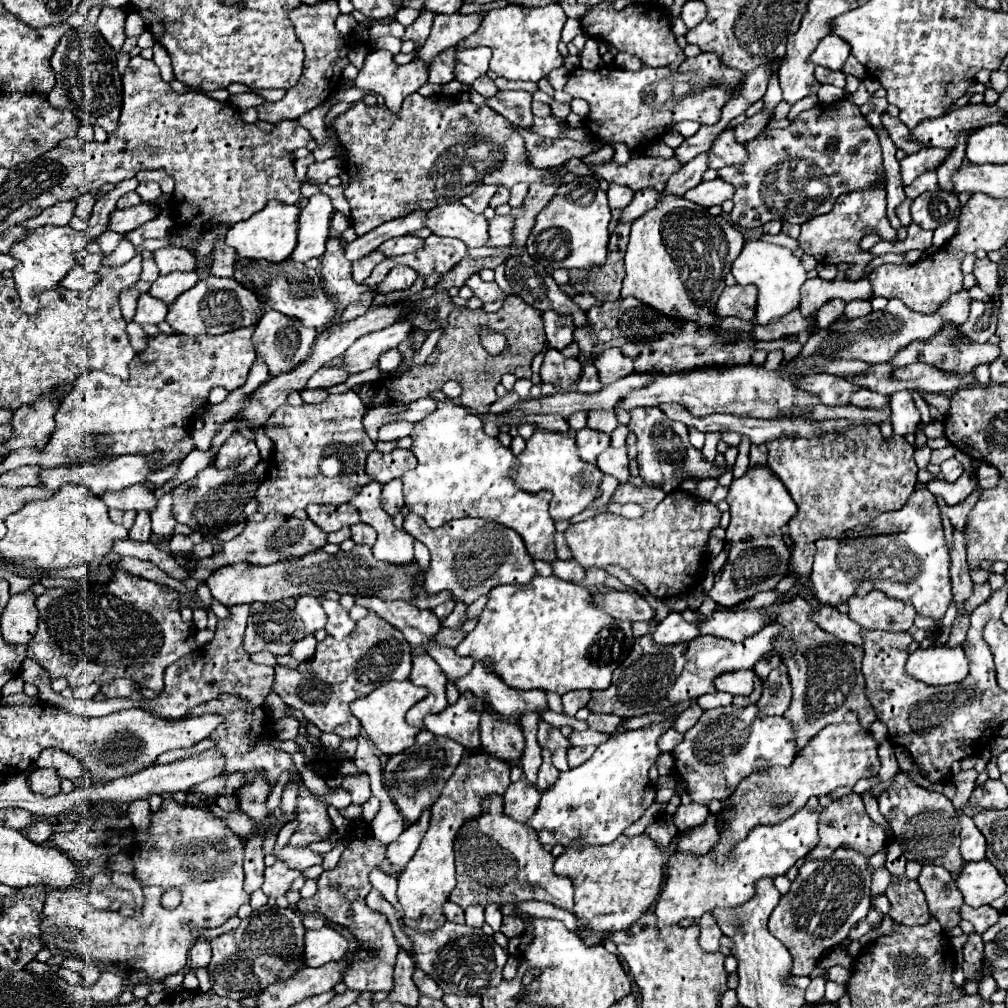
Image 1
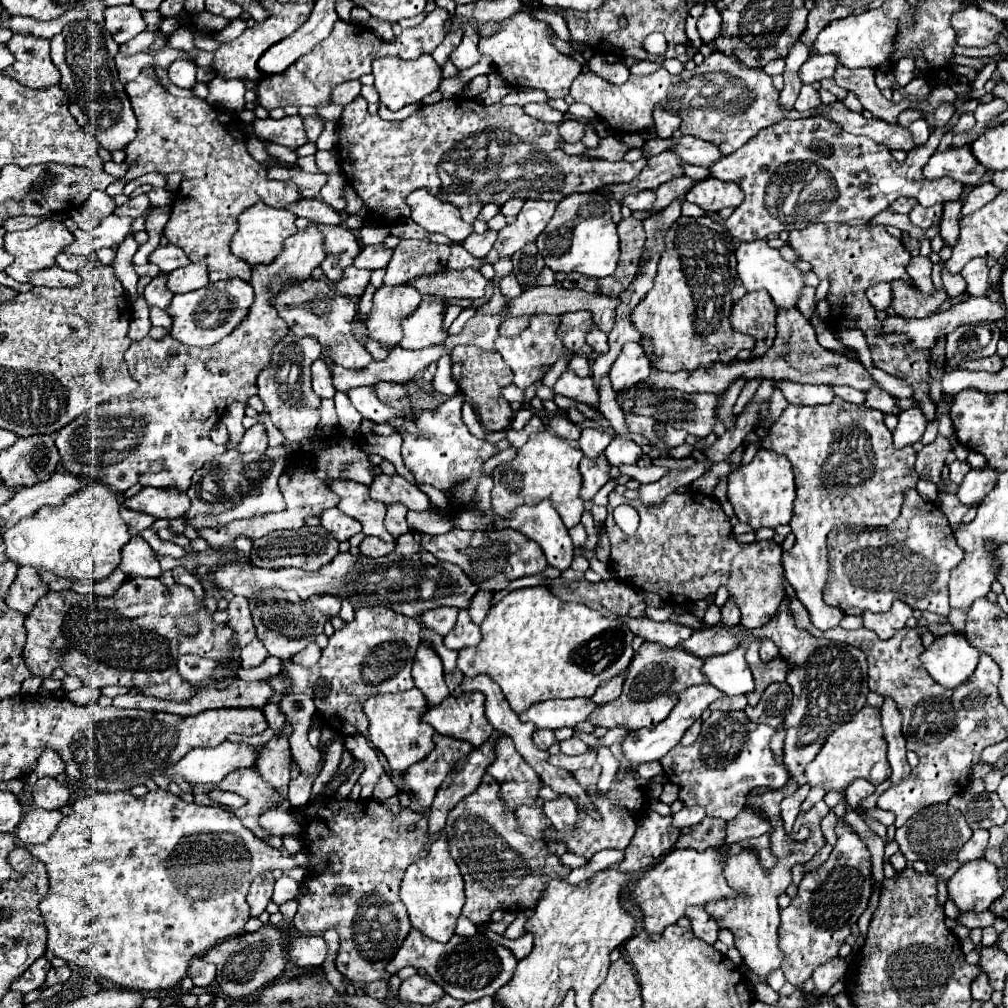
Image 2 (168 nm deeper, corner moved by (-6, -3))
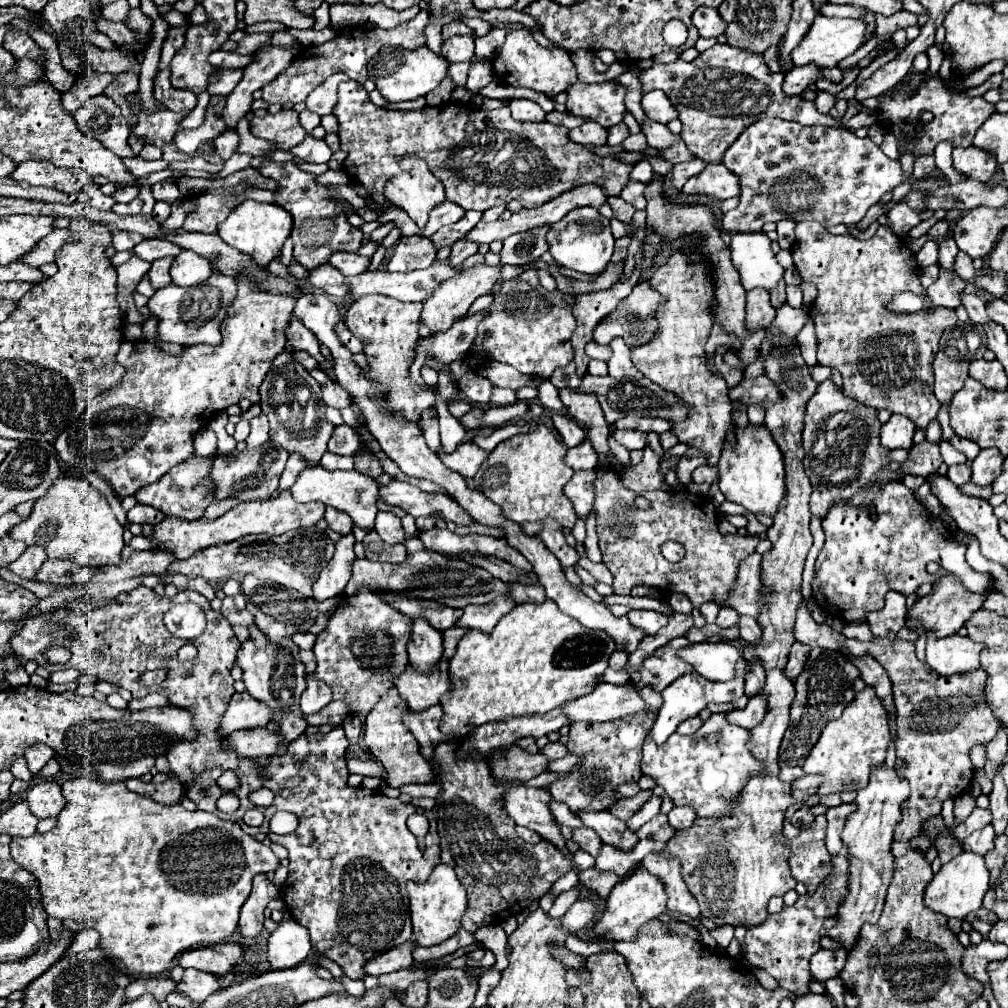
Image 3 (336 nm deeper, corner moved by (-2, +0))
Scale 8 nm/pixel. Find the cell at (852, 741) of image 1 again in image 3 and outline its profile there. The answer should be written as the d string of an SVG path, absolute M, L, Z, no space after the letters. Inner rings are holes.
M866 686L862 692L856 692L854 700L844 708L840 718L826 724L818 742L814 744L812 752L804 762L804 772L822 774L826 778L822 788L818 788L818 796L842 792L850 786L852 790L860 790L866 786L870 766L884 762L890 740L892 736L888 730L886 708L882 706L882 700L876 696L874 688Z

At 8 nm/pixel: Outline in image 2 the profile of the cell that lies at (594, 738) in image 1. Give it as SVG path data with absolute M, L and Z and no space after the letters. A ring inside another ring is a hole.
M576 737L566 739L566 741L560 741L560 751L566 753L566 755L580 755L580 753L586 753L586 749L588 749L588 745L582 743Z

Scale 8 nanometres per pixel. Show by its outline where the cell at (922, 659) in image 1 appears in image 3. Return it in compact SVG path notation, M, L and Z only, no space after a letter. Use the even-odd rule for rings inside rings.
M928 636L928 644L926 644L926 664L938 672L940 676L952 676L952 674L964 674L964 672L972 672L976 668L980 668L980 652L986 646L980 642L970 640L968 636L946 636L946 638L934 638Z

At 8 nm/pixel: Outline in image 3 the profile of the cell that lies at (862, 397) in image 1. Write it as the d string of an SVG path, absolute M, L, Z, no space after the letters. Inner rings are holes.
M816 364L814 368L810 368L810 374L812 374L812 378L820 384L820 382L824 382L826 378L830 378L830 380L834 380L838 386L842 386L842 376L838 374L838 370L834 370L834 368L828 368L828 366L820 366L820 364Z

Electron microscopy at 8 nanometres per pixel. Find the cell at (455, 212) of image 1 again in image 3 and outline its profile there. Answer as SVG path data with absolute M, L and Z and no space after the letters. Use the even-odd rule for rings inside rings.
M398 156L396 162L402 168L402 174L386 182L384 196L392 206L406 210L408 216L424 228L430 210L446 198L444 188L422 158Z

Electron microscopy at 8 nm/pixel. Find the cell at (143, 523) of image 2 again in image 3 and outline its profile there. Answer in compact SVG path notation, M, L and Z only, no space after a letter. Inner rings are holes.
M136 504L130 512L128 512L128 522L138 522L138 524L160 524L166 516L162 512L158 512L156 508L150 508L146 504Z

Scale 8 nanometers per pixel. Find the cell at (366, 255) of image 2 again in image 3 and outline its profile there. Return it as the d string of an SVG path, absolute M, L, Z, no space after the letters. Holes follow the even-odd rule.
M334 252L334 256L330 256L328 264L334 266L336 270L340 270L344 276L356 276L356 274L362 274L368 270L370 258L358 256L358 254L348 254L348 252Z

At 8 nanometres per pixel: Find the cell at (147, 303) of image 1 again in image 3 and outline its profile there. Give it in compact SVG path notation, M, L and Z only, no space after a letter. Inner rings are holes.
M166 256L166 258L160 258L160 260L152 262L152 268L150 268L148 276L150 276L150 282L156 290L170 284L170 266L172 266L172 262L174 262L172 256Z

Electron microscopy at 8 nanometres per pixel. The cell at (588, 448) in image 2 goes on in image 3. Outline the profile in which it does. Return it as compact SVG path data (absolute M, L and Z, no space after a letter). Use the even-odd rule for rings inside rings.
M584 440L580 446L568 448L564 462L572 470L594 470L598 464L598 454L594 452L592 444L588 440Z

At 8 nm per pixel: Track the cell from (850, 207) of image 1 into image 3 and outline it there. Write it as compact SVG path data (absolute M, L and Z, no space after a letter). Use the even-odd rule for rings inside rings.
M800 222L796 226L792 256L802 280L812 282L818 288L814 310L810 310L810 318L816 324L818 364L840 370L844 378L842 390L846 392L846 396L876 410L884 408L892 414L908 416L916 424L916 428L926 430L940 408L940 402L932 392L932 362L938 352L938 340L942 332L948 326L956 324L956 312L944 306L926 306L912 314L888 310L888 304L898 292L910 290L918 296L924 294L924 288L920 284L920 268L912 250L886 226L880 226L870 240L856 240L850 234L832 236L818 222Z

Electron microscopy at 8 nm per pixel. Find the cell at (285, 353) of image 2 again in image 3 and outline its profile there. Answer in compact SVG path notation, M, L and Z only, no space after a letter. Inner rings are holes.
M282 352L280 356L276 356L270 368L270 376L266 376L266 380L262 382L260 396L262 414L266 414L270 420L270 440L280 444L286 452L298 454L304 462L318 464L336 428L324 416L326 404L322 402L320 384L310 378L310 374L302 366L292 364L290 352Z

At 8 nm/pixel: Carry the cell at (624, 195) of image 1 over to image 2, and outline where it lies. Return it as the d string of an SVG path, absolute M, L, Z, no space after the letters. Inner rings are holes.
M654 191L630 193L622 199L622 205L630 207L632 211L646 211L646 209L650 209L650 203L654 203Z

